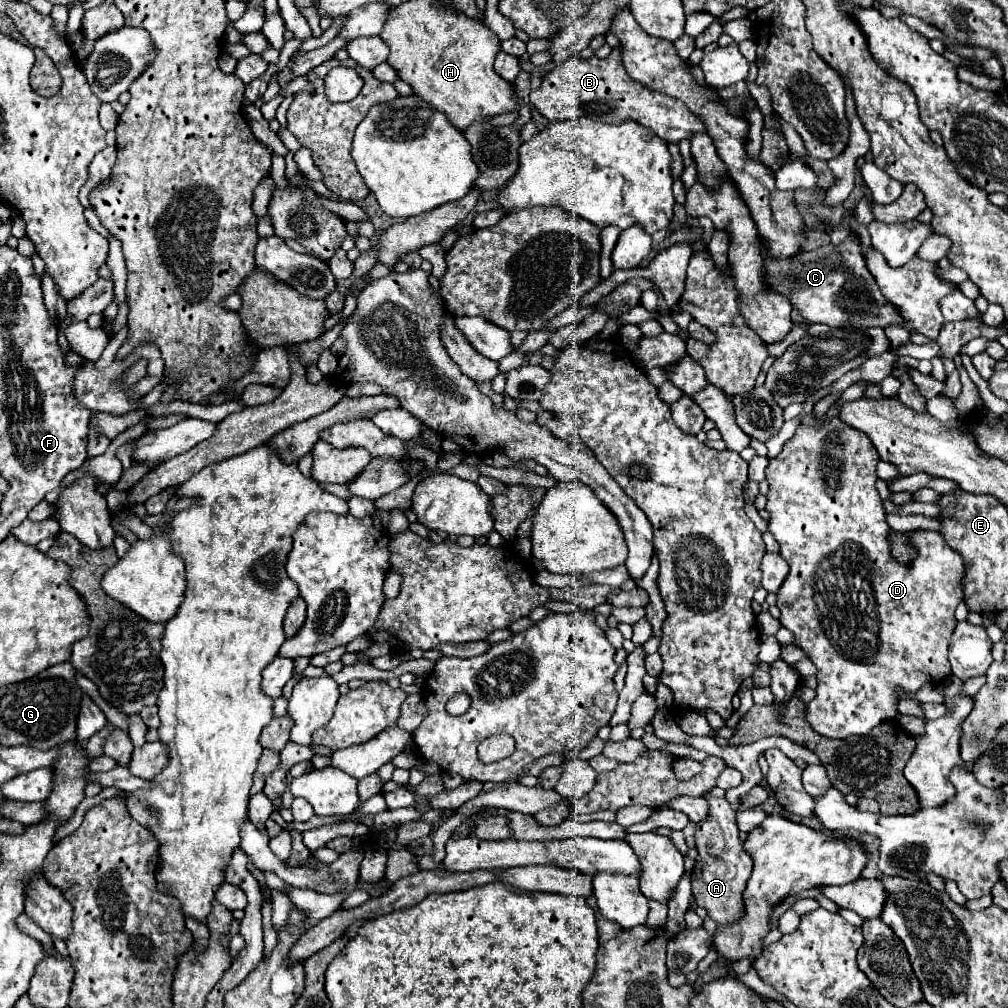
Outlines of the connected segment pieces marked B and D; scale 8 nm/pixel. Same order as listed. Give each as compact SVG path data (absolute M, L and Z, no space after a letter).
M620 47L614 49L606 59L590 57L570 57L562 65L554 67L544 75L542 85L530 93L530 105L540 111L548 121L566 121L576 117L600 119L606 123L618 123L632 119L642 127L654 131L666 143L680 143L682 139L690 139L692 133L704 131L704 123L688 111L688 107L660 91L652 91L638 81L634 81L620 59Z
M804 413L800 415L800 425L794 433L794 437L790 441L786 441L786 445L782 447L780 455L770 459L768 469L766 469L766 479L770 483L770 491L768 491L768 503L766 503L766 511L770 511L770 533L774 535L774 539L780 543L780 555L782 559L788 561L790 565L790 573L786 577L786 583L782 583L782 591L778 591L778 609L782 611L780 621L786 629L790 629L796 637L796 645L800 649L804 649L810 655L810 661L818 667L818 689L816 689L816 697L806 705L808 707L808 723L814 727L814 731L818 731L820 735L826 735L830 739L846 739L850 735L866 735L868 731L872 731L878 723L892 719L898 709L896 709L896 699L898 695L894 693L894 685L902 685L908 691L918 691L924 683L940 683L950 675L950 663L948 663L948 645L950 645L950 635L954 633L956 627L956 617L954 611L958 607L958 603L964 599L962 595L962 579L964 579L964 559L958 551L954 551L946 539L936 533L936 531L924 531L924 529L916 529L910 531L908 539L916 551L916 559L912 559L910 563L900 563L892 557L890 551L890 539L888 535L892 533L888 521L886 521L886 509L882 505L882 499L878 495L876 489L876 465L880 463L878 451L874 451L874 445L870 443L868 435L842 423L838 417L826 417L826 415L816 415L812 413Z

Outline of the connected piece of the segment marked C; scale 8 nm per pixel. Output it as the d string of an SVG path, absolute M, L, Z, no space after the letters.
M856 233L842 245L830 247L832 253L822 251L824 247L806 251L798 255L798 259L790 259L790 263L774 263L766 257L770 283L774 283L774 289L782 291L782 295L790 299L806 323L824 323L830 327L904 327L904 317L896 307L890 307L890 301L882 295L874 277L866 269Z

